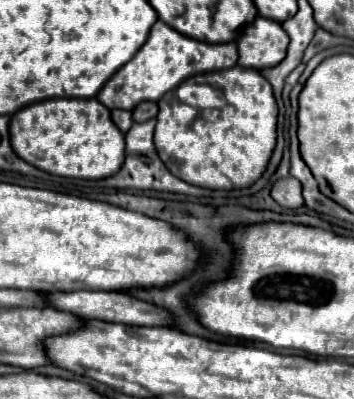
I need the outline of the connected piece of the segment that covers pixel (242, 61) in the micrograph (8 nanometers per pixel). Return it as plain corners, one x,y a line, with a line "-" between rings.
255,18
251,22
243,36
237,40
239,48
239,66
243,68
271,68
277,66
287,52
289,46
289,36
281,28
279,22
269,20
269,18

